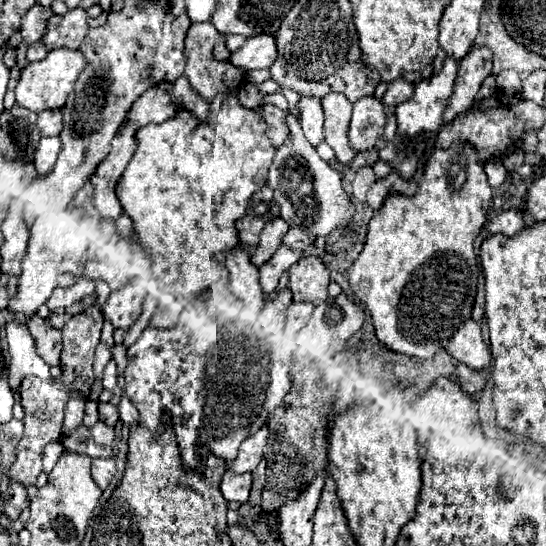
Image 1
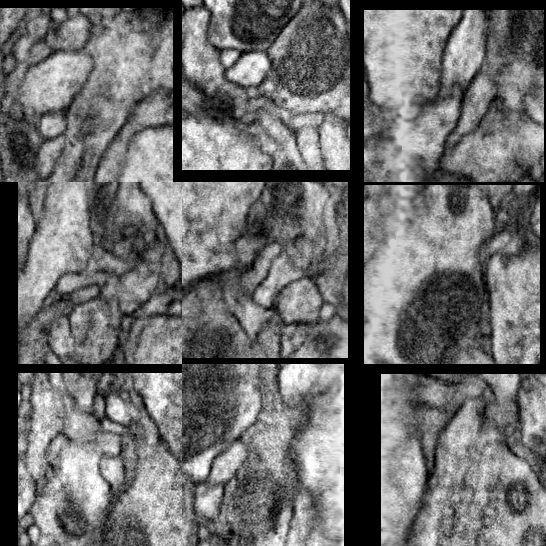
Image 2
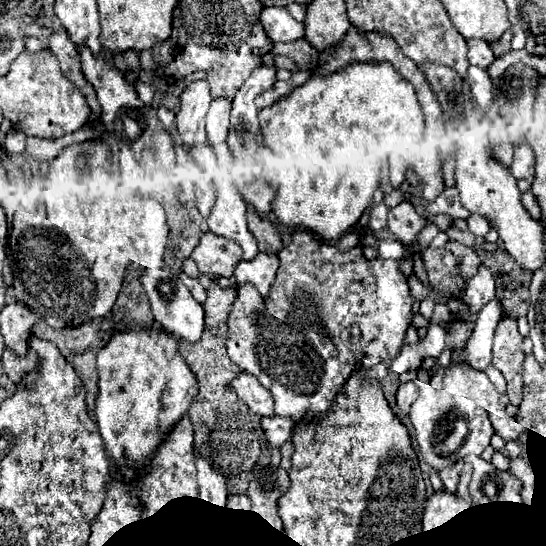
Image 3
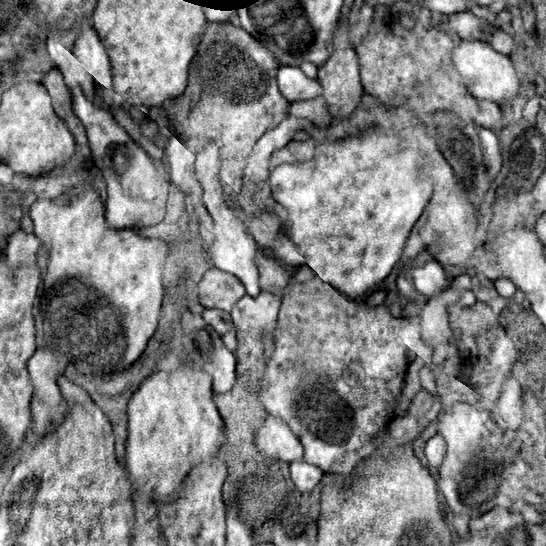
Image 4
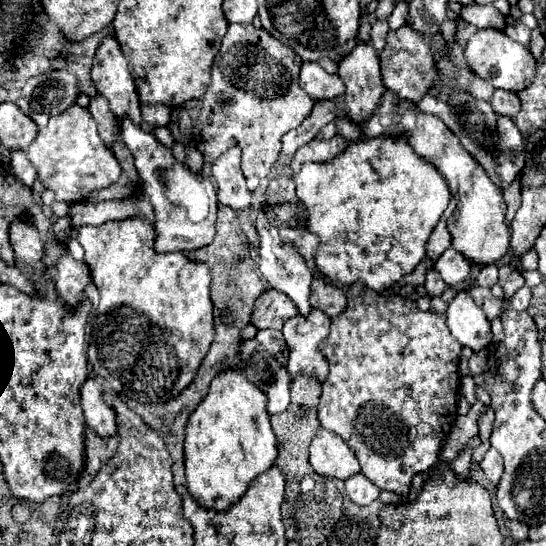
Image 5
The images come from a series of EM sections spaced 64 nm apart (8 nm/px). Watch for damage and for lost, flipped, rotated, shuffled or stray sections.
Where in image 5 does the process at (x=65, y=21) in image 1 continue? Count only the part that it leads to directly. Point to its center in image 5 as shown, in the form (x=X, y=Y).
(x=486, y=17)

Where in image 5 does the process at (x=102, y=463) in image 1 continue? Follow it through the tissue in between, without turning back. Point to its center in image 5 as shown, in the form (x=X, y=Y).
(x=491, y=464)

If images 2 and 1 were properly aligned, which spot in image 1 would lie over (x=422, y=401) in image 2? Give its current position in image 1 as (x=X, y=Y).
(x=396, y=380)

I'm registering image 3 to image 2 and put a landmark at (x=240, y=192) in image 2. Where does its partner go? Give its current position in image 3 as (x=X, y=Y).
(x=290, y=145)

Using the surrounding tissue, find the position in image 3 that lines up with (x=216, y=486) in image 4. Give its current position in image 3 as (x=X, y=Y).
(x=187, y=439)

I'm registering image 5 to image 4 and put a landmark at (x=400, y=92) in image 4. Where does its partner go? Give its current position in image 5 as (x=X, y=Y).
(x=422, y=86)

